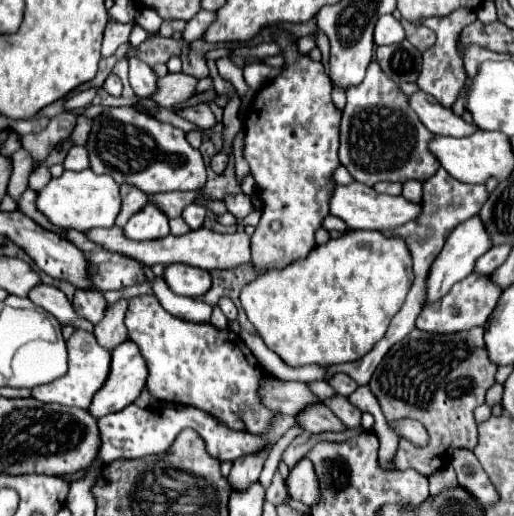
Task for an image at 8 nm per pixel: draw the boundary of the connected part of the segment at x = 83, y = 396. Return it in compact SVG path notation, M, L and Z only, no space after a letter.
M75 331L67 339L67 373L59 377L53 383L37 385L33 387L33 397L41 403L59 403L59 405L69 405L69 407L81 407L89 409L93 395L103 387L107 375L109 375L109 365L111 365L111 351L103 349L95 335L89 331Z

